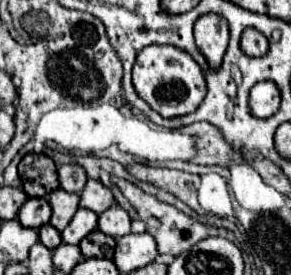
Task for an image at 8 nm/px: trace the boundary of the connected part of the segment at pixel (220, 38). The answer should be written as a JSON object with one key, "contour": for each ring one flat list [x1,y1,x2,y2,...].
{"contour":[[202,16,194,26,196,46,208,60,212,70,218,70,228,46,228,24,222,16]]}

